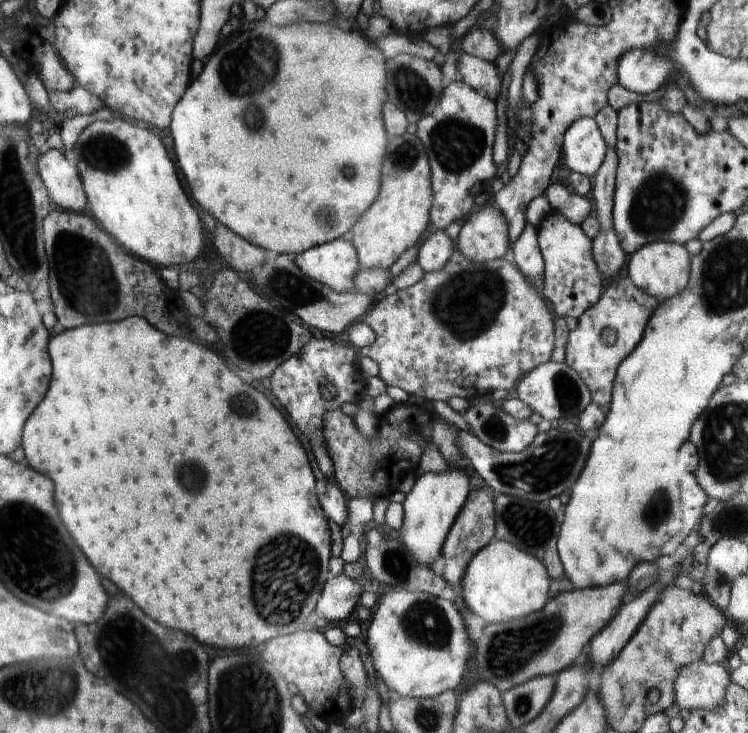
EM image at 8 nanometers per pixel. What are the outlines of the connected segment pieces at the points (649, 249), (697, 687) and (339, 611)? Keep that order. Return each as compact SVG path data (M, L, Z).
M668 241L648 242L639 248L633 255L628 256L628 274L630 280L640 290L659 301L669 299L682 292L688 286L691 271L691 256L684 245Z
M703 660L686 665L677 672L674 685L679 708L717 711L724 703L727 686L732 683L729 667L723 663L706 664Z
M344 573L329 577L317 600L317 616L326 618L329 625L343 625L361 600L362 592L358 581Z

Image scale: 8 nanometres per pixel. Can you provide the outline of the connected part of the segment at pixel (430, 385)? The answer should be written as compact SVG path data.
M458 249L452 253L449 261L442 267L442 270L424 273L423 277L414 285L405 289L397 290L389 297L379 297L375 300L372 309L364 316L363 321L375 332L376 340L367 347L358 351L362 356L371 358L379 366L379 377L386 386L398 386L407 394L428 398L428 400L443 400L447 402L453 396L460 396L468 400L474 400L482 394L487 394L492 390L504 389L512 390L517 382L539 364L551 360L554 346L554 314L546 304L541 293L519 271L514 264L512 251L508 251L501 259L487 263L469 261L460 254Z

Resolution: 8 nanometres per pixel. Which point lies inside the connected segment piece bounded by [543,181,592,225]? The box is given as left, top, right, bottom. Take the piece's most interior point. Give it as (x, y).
(575, 207)

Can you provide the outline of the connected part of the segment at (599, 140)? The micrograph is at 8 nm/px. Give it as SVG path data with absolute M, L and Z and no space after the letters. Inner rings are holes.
M582 117L572 122L561 142L566 166L586 176L596 174L604 160L606 147L594 117Z

